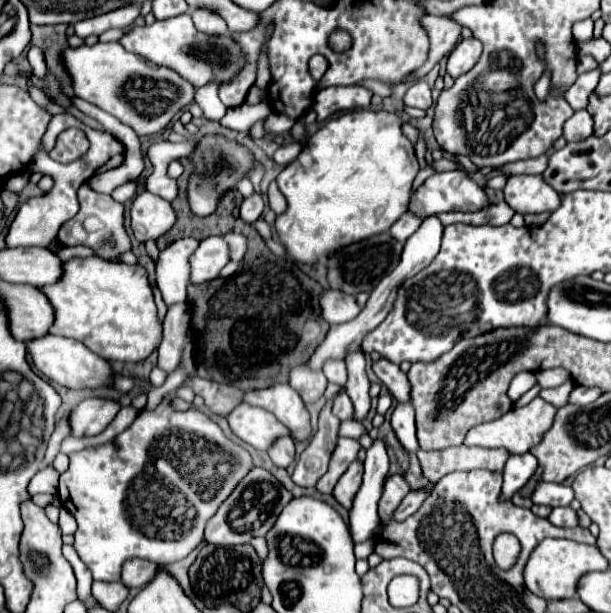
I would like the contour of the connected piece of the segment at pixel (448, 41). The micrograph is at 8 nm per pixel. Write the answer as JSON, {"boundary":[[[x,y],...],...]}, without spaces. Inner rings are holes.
{"boundary":[[[422,16],[420,26],[428,32],[430,54],[428,54],[428,60],[422,64],[422,68],[418,68],[418,72],[408,74],[404,82],[416,82],[422,76],[426,76],[432,70],[432,66],[438,64],[442,60],[442,56],[446,56],[460,40],[462,26],[452,22],[446,16]]]}

